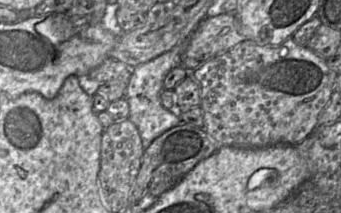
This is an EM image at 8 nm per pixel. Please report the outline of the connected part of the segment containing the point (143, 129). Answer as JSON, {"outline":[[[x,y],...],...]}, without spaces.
{"outline":[[[189,39],[177,44],[168,52],[132,68],[124,99],[129,104],[128,119],[137,127],[144,149],[165,131],[183,123],[177,112],[172,112],[162,105],[161,93],[164,90],[163,82],[166,75],[172,69],[182,66],[182,57],[188,42]]]}

